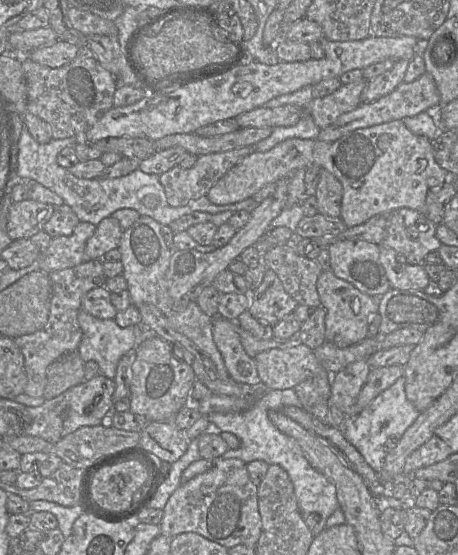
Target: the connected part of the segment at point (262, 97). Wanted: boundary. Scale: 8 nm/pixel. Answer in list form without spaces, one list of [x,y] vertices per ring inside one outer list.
[[[412,36],[369,37],[346,42],[335,42],[322,38],[326,55],[322,59],[309,59],[300,62],[278,62],[266,65],[247,60],[232,70],[189,83],[171,92],[151,96],[147,93],[136,103],[125,106],[113,106],[99,121],[89,128],[86,139],[89,142],[113,137],[142,137],[158,140],[168,135],[195,133],[206,125],[220,120],[236,118],[238,115],[264,106],[275,97],[296,92],[306,86],[314,86],[322,80],[340,78],[354,69],[366,67],[386,59],[410,61],[416,54],[423,55],[427,41]]]

